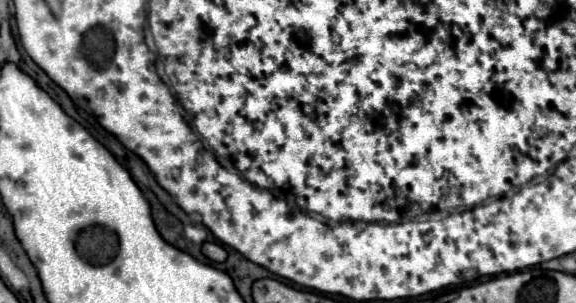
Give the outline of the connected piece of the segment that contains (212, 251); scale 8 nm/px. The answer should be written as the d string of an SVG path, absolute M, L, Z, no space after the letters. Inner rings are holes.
M205 242L203 248L201 248L201 252L203 252L209 260L213 260L213 262L225 262L225 260L227 260L225 248L219 246L219 244L215 244L215 242Z

